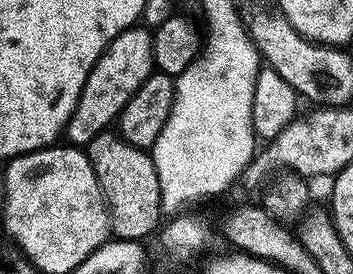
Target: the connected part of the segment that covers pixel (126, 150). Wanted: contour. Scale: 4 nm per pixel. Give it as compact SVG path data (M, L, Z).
M113 130L98 132L87 145L87 155L105 194L110 233L118 240L145 242L149 235L150 239L163 223L159 174L155 174L152 155L146 149L131 146Z

